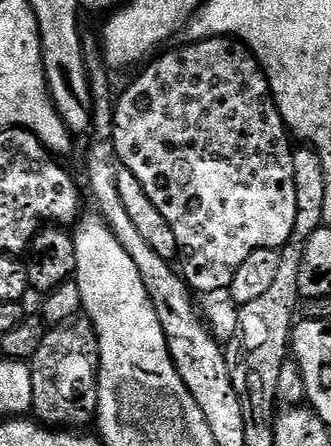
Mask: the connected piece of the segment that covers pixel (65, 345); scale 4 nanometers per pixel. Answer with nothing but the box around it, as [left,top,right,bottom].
[31,316,99,428]

